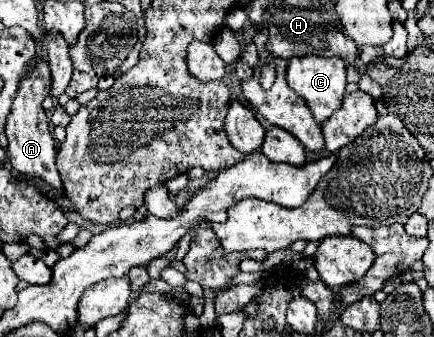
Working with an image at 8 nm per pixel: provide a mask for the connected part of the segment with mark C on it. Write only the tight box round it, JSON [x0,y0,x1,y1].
[287,56,345,122]

